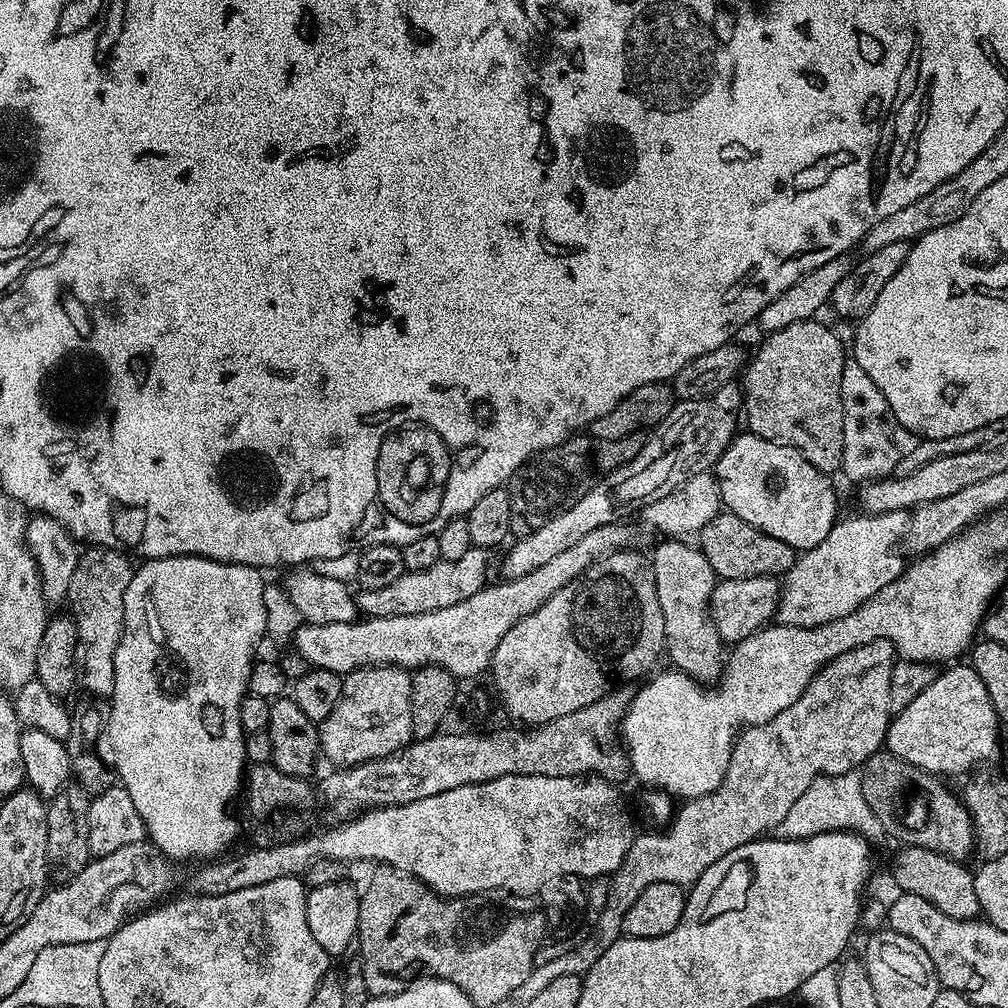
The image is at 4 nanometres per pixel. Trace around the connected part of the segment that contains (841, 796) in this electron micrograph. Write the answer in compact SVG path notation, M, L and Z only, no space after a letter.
M856 772L825 776L811 784L806 794L790 806L790 814L782 818L774 832L781 840L805 840L814 834L845 830L856 832L869 842L877 842L886 836L882 822L878 822L874 810L870 810L870 802L866 802L866 794L862 794L862 782Z

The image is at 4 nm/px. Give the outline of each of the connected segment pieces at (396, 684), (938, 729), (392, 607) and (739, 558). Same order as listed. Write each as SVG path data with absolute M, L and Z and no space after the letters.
M377 664L371 668L359 668L353 672L347 673L343 677L344 689L342 690L342 699L338 702L338 706L334 706L332 713L326 719L319 721L318 727L320 729L320 751L323 759L329 760L332 766L351 766L354 764L362 764L377 760L383 756L390 756L392 753L398 751L400 748L412 743L414 737L412 734L412 672L407 668L398 668L391 664Z
M956 662L945 667L948 669L945 672L943 669L936 675L934 682L930 682L930 686L926 686L926 690L922 690L922 694L918 694L918 698L914 698L914 702L906 706L906 710L891 717L886 737L887 751L918 766L924 772L939 774L944 778L956 776L959 772L968 772L975 764L984 764L1000 752L1002 725L990 702L990 694L986 694L986 685L971 666L960 663L964 662Z
M473 547L457 560L440 560L430 570L407 570L402 578L390 582L390 586L369 588L358 596L359 609L367 616L405 616L406 614L430 614L446 606L458 606L458 602L466 602L470 594L478 594L478 590L486 587L488 576L489 549Z
M722 510L698 534L698 547L706 554L706 562L715 570L720 580L737 580L755 576L783 577L796 565L797 551L779 538L770 538L762 530L742 522L738 514Z

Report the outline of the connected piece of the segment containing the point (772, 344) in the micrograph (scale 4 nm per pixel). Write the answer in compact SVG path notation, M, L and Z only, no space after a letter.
M819 319L803 320L802 322L794 322L794 326L786 326L786 330L778 330L777 332L769 332L763 337L764 341L756 348L756 353L751 353L750 359L745 363L742 373L742 416L748 420L747 431L754 436L761 436L767 440L779 440L781 444L791 444L793 448L797 448L806 458L806 462L810 462L819 472L825 474L839 473L841 471L840 463L842 462L842 438L844 437L844 419L842 418L842 370L844 369L844 361L846 359L846 345L838 342L835 331L831 327L828 328L824 324L819 324Z

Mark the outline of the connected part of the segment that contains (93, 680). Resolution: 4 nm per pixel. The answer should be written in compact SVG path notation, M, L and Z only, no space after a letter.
M92 546L81 551L78 570L74 570L74 582L70 582L71 615L76 622L76 659L78 661L78 676L85 684L87 691L94 696L111 697L114 690L114 654L118 650L118 642L124 629L124 595L126 586L130 586L130 578L134 571L131 564L120 551L112 546Z

